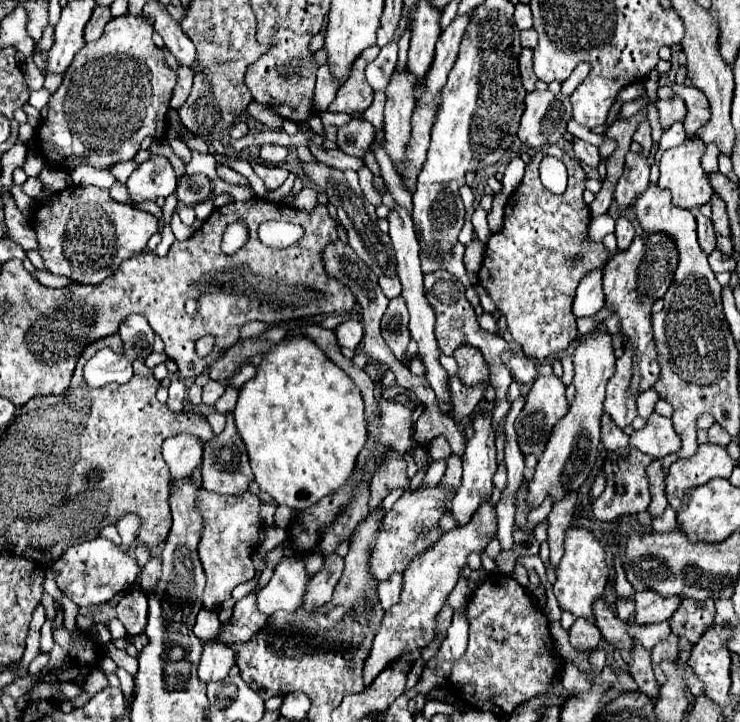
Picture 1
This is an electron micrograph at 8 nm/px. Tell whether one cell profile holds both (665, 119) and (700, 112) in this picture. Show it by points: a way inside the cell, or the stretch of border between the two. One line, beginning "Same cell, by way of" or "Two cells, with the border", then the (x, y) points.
Two cells, with the border (673, 94), (679, 95), (686, 104), (687, 115), (683, 122)

